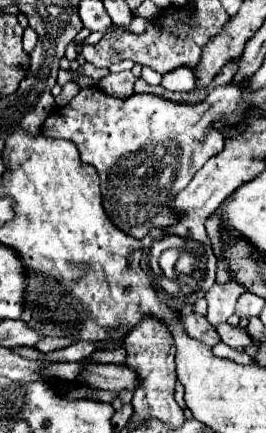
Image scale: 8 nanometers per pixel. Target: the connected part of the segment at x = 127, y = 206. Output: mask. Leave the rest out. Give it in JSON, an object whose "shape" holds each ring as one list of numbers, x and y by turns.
{"shape":[[245,82,217,86,199,104,177,104,165,100,159,94,147,94,147,92,119,100,103,94,99,88,85,88,65,108,57,108,51,114,43,122,41,132,47,134,49,138,71,140,77,146,81,162,93,166,101,178,103,206,111,222,125,234,141,240,143,236,149,234,149,230,171,226,171,222,175,222,175,214,167,210,167,202,171,202,171,198,175,198,175,194,191,182,195,170,199,170,211,156,223,150,223,136,217,130,211,130,209,126,217,122,221,116,227,122,235,122,241,116,241,112,245,110,243,88]]}

